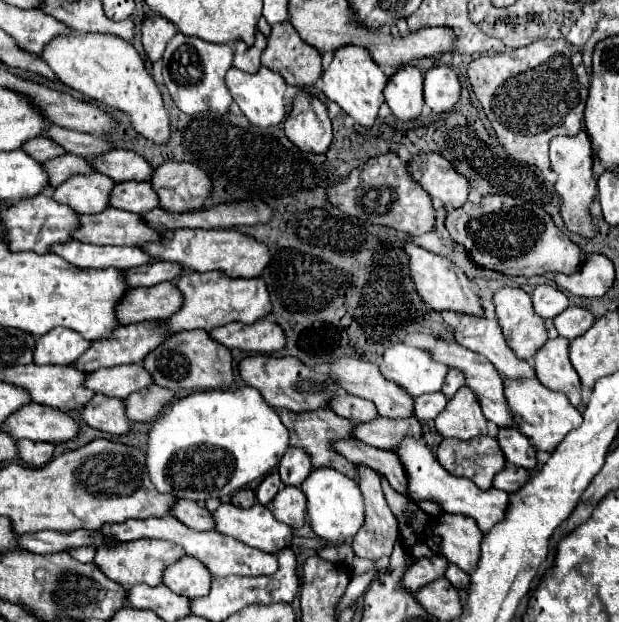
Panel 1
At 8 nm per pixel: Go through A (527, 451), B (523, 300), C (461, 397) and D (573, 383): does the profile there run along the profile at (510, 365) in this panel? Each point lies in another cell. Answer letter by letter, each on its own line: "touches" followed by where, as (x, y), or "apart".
A: apart
B: touches (508, 343)
C: apart
D: touches (535, 372)

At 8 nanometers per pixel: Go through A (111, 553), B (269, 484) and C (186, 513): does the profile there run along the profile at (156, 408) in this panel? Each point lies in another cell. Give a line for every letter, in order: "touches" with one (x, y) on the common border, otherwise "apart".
A: apart
B: apart
C: apart

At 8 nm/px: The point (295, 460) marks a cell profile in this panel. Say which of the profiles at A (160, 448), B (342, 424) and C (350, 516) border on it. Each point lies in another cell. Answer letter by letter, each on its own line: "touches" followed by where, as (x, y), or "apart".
A: touches (281, 457)
B: touches (305, 452)
C: touches (307, 477)

